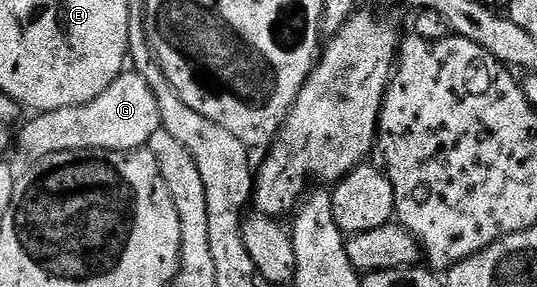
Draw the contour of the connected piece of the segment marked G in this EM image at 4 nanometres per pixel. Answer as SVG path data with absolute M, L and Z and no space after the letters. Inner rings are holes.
M124 71L96 99L76 107L60 107L47 113L38 111L19 133L16 133L16 149L29 159L41 159L48 155L56 155L60 151L88 151L103 149L104 151L128 151L149 146L152 135L161 129L160 109L156 107L156 95L152 95L152 87L144 83L140 74Z

